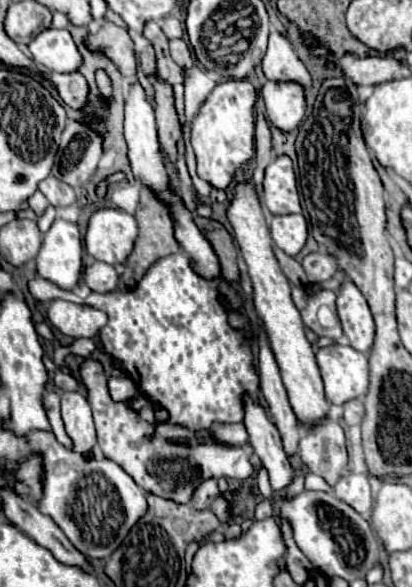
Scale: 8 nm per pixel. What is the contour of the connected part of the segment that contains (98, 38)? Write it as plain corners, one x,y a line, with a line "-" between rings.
104,23
96,33
88,33
84,43
90,51
106,55
124,77
136,75
134,43
132,43
126,27
118,27
114,23

